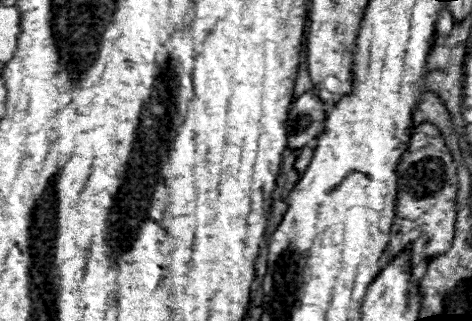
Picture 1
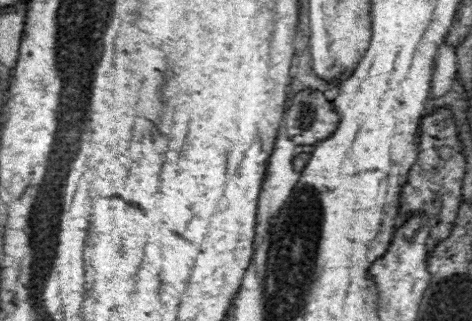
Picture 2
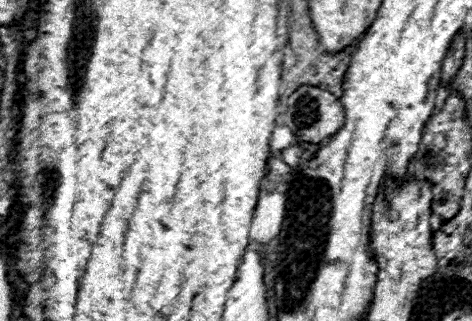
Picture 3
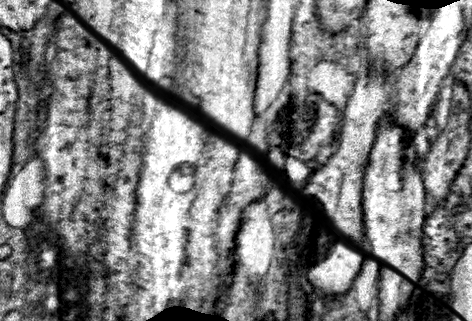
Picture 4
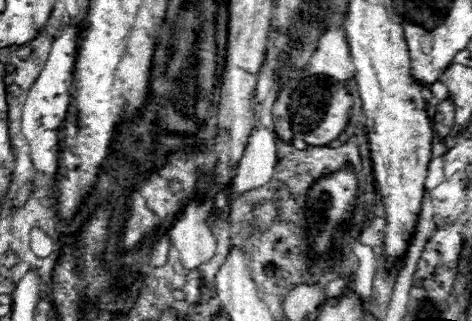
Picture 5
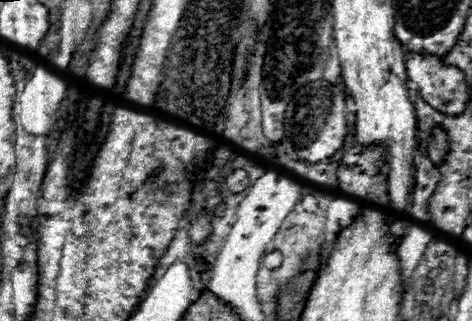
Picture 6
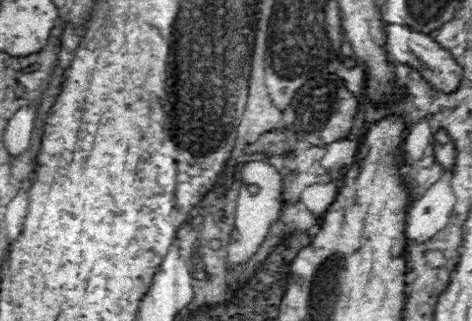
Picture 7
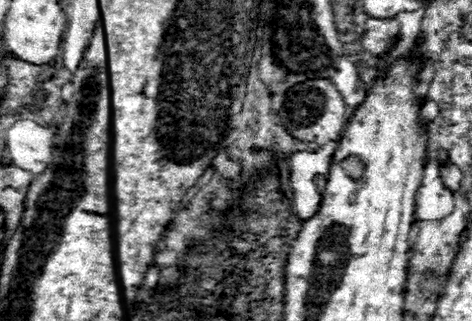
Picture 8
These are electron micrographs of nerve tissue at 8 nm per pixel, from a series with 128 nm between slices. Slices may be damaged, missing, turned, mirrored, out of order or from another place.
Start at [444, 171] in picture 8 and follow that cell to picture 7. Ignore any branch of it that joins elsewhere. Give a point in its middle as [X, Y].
[445, 150]

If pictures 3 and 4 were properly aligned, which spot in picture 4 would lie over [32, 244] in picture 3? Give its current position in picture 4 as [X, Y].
[38, 236]

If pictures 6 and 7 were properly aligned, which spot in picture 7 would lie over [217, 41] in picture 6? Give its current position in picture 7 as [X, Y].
[222, 30]

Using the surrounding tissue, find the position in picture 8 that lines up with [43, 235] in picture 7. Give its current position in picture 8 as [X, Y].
[57, 235]

